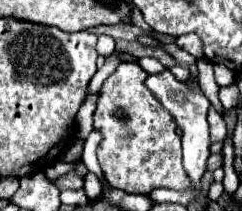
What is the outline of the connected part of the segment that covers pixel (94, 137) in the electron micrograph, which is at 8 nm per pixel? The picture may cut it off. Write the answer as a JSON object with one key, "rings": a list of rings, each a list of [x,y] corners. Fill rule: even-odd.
{"rings":[[[94,128],[84,141],[85,143],[81,157],[87,169],[90,172],[95,173],[99,179],[104,177],[96,155],[96,149],[101,140],[102,135]]]}

